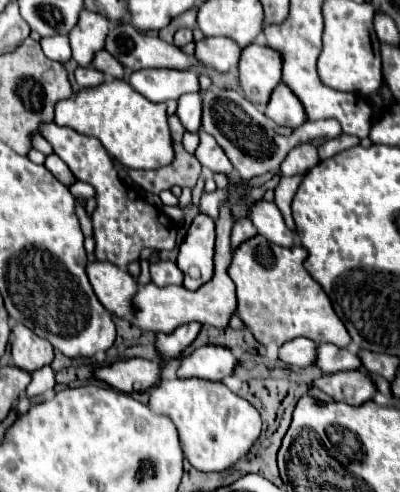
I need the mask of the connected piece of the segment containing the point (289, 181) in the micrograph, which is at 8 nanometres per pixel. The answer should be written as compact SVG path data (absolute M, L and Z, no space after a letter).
M283 176L279 186L275 188L275 204L279 206L283 220L285 220L289 230L295 230L295 224L293 224L293 218L291 218L291 200L293 200L301 180L303 180L303 176L291 176L291 178Z

